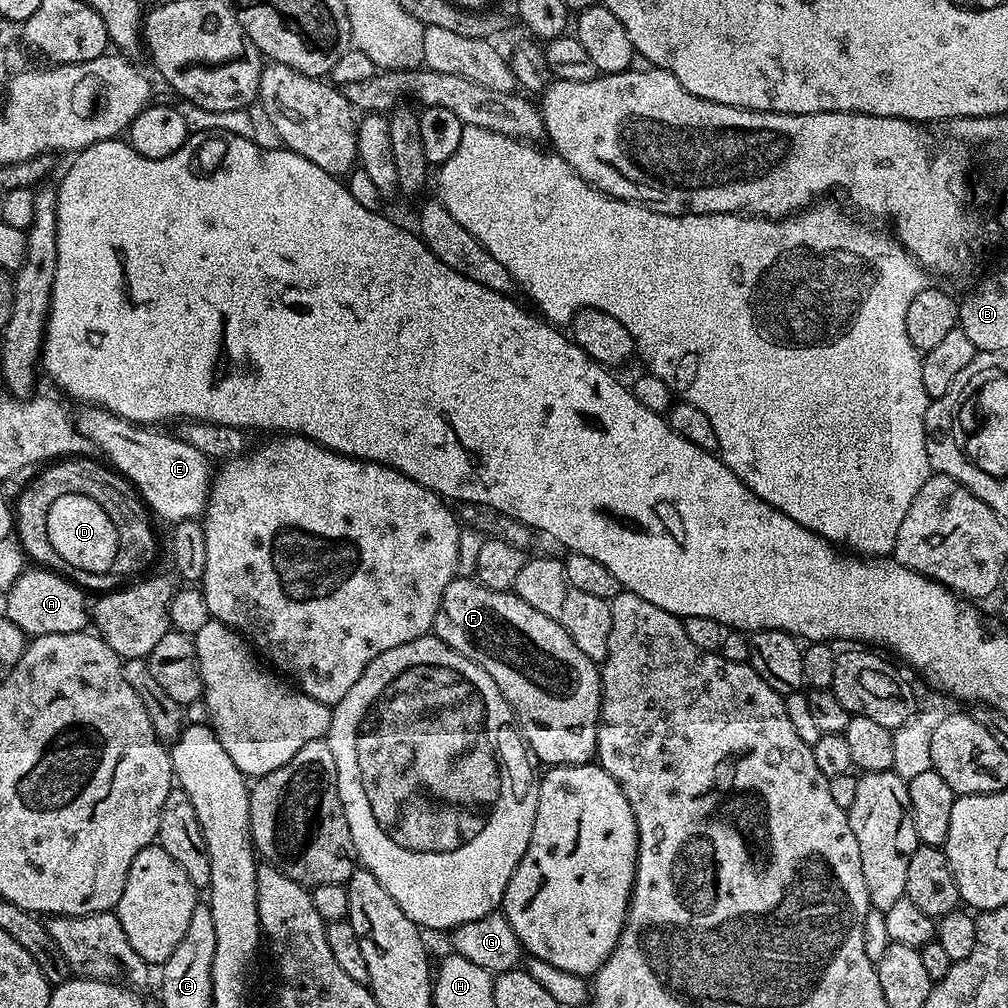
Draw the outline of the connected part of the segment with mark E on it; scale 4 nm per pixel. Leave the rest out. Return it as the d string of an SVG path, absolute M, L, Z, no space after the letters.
M88 406L83 411L78 419L81 435L94 442L103 455L112 459L111 467L131 482L132 487L140 493L140 499L157 517L160 515L167 522L175 522L194 520L203 513L214 475L209 457L194 450L194 446L180 439L179 435L167 436L160 432L164 430L132 424L113 412L105 412L103 408Z

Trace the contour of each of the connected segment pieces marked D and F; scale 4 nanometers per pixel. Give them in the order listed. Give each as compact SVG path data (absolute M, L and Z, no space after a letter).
M64 493L52 506L46 519L46 529L50 538L50 543L54 550L58 552L69 564L70 568L88 572L107 573L114 562L114 554L118 554L118 534L114 534L114 522L94 502L94 498L83 497L82 494Z
M457 578L442 594L434 634L494 678L494 686L502 690L502 698L506 698L512 708L525 744L541 765L586 764L595 757L600 717L600 668L597 661L586 658L586 654L574 646L574 638L570 638L554 618L546 618L546 614L534 610L530 602L522 602L515 591L490 590L474 578Z

